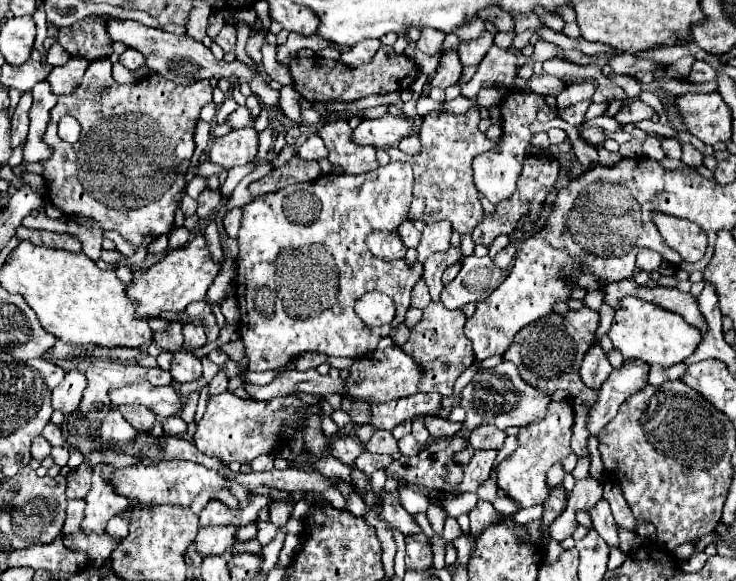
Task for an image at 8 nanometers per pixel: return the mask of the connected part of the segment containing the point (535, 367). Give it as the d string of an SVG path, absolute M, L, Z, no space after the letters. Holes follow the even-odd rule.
M584 307L580 311L570 311L570 313L564 319L572 321L572 325L568 325L564 329L564 339L562 341L558 341L558 313L550 313L550 315L542 317L542 319L538 319L538 321L534 321L532 325L526 325L524 329L520 329L516 333L516 339L512 341L510 349L502 355L502 359L512 361L518 367L520 377L526 383L534 385L536 389L540 389L542 393L552 395L558 389L570 393L570 405L574 409L572 451L578 457L584 457L584 455L588 455L588 449L586 449L586 443L588 443L586 409L590 409L590 405L594 403L594 397L598 395L598 391L586 389L586 385L582 385L578 369L580 369L580 363L582 363L586 351L596 343L596 331L598 331L600 315L596 311L590 311L588 307ZM570 313L574 313L574 315L570 317Z

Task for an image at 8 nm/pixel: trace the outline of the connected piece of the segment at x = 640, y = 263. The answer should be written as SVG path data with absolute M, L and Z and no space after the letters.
M640 249L638 255L636 255L636 267L650 273L650 271L656 271L662 263L662 255L660 253L654 253L650 249Z

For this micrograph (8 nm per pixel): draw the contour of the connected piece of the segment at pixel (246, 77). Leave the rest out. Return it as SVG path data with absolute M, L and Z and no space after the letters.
M106 17L108 19L108 29L110 29L110 37L114 41L122 41L134 49L138 49L140 53L146 55L146 65L178 83L178 85L192 85L196 81L202 81L202 79L210 79L210 77L226 77L226 79L236 79L240 85L242 83L248 83L250 85L250 91L252 95L260 97L262 105L264 107L278 107L278 99L280 99L280 93L270 89L268 81L264 79L264 75L260 71L254 71L252 67L240 63L240 61L232 61L232 63L226 63L226 61L216 61L210 53L210 49L206 49L202 43L190 39L188 35L184 37L178 37L178 35L172 35L172 33L166 33L166 31L160 31L160 29L152 29L152 27L146 27L142 23L136 23L136 21L122 21L122 19L114 19L114 17Z

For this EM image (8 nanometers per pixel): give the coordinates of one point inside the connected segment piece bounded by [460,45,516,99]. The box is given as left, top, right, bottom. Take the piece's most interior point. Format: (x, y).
(498, 69)

